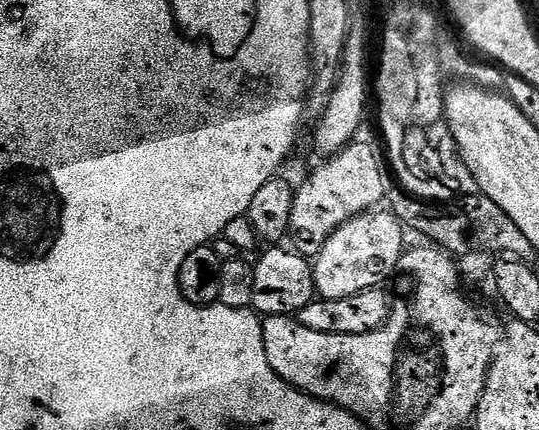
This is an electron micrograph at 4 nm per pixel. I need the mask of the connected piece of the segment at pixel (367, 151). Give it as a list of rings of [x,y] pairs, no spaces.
[[[362,139],[355,140],[353,143],[346,146],[345,149],[342,150],[340,153],[334,154],[333,157],[329,158],[325,163],[326,165],[322,165],[319,167],[318,170],[315,171],[314,174],[311,175],[310,178],[307,179],[306,182],[303,183],[301,186],[300,184],[297,186],[295,195],[294,195],[294,202],[292,203],[292,219],[290,220],[290,231],[289,236],[292,238],[294,237],[294,242],[292,242],[293,248],[297,250],[297,252],[301,253],[303,257],[307,259],[313,259],[318,256],[318,252],[322,250],[324,247],[324,243],[328,243],[328,239],[331,235],[336,232],[344,222],[351,221],[352,218],[358,217],[361,213],[369,213],[375,207],[381,206],[378,205],[381,203],[382,200],[386,197],[386,169],[387,166],[384,164],[382,166],[382,161],[378,158],[378,153],[376,150],[373,149],[370,145],[365,145],[362,142]]]

